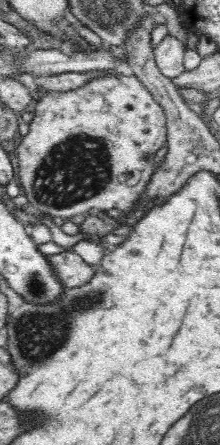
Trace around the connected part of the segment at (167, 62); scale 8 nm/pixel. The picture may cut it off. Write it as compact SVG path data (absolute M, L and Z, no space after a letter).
M167 33L155 46L153 49L155 63L166 78L172 80L185 72L184 52L186 50L184 42L171 33Z

